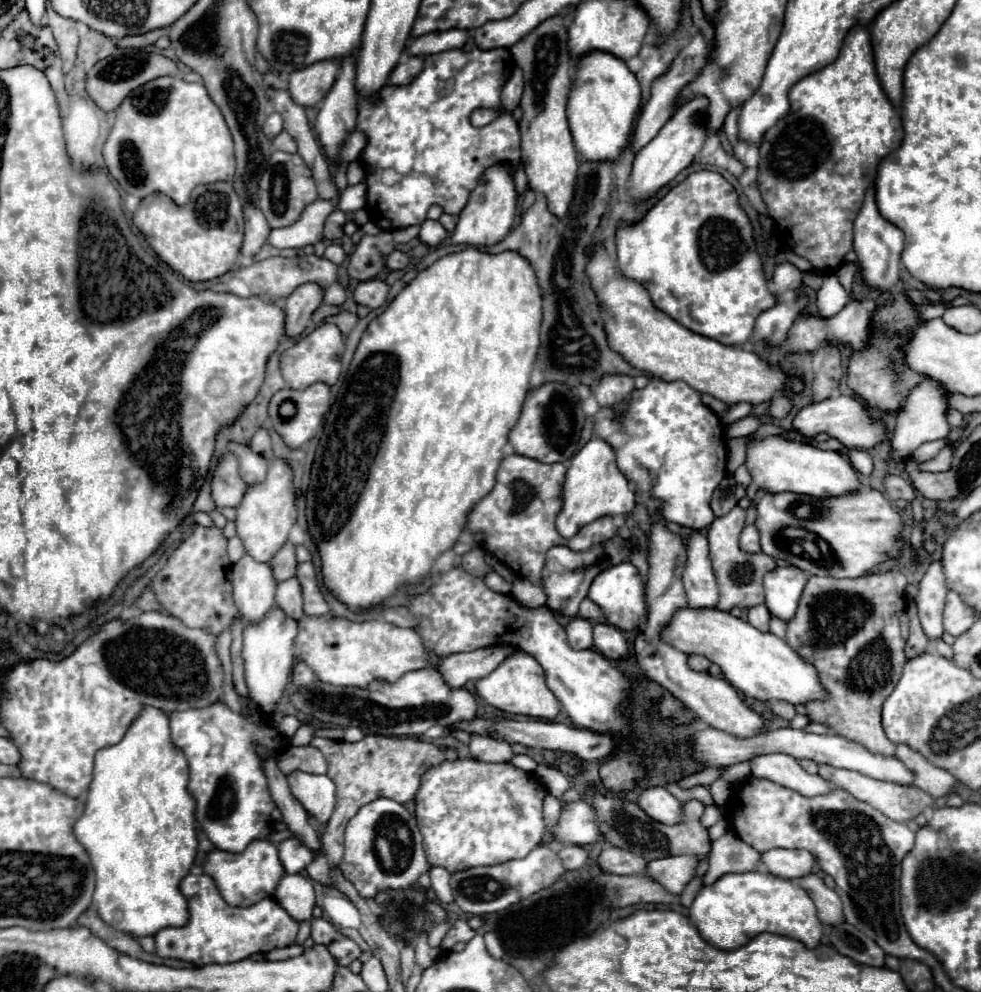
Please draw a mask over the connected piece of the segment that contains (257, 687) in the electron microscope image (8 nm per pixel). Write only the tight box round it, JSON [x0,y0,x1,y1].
[244,605,298,713]

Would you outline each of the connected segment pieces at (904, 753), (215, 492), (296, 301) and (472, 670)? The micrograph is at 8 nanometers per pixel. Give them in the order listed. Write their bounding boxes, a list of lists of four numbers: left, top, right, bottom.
[[896,743,956,797],[212,453,246,509],[284,283,324,337],[434,647,514,689]]

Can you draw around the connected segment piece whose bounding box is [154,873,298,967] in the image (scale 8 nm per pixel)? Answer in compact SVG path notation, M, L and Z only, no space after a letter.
M186 875L180 881L180 891L188 901L190 919L184 927L166 927L154 935L156 955L190 961L198 967L210 963L234 963L248 959L254 953L268 953L276 947L294 945L298 923L286 915L286 911L272 899L264 897L248 907L232 907L222 901L218 887L208 875Z

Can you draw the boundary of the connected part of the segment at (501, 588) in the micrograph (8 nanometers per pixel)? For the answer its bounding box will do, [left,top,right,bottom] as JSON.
[484,571,510,593]

